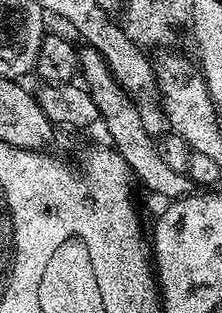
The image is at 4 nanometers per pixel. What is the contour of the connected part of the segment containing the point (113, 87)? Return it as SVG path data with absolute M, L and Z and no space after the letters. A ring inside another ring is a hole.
M84 47L78 53L78 77L86 86L86 90L94 101L97 114L104 119L104 129L108 132L111 148L118 154L119 160L131 171L133 178L140 181L152 193L157 193L163 199L187 197L193 192L194 184L184 173L175 173L166 167L158 156L158 149L153 134L148 134L144 126L144 117L135 100L114 79L114 75L106 59L97 49ZM120 152L120 153L119 153Z

